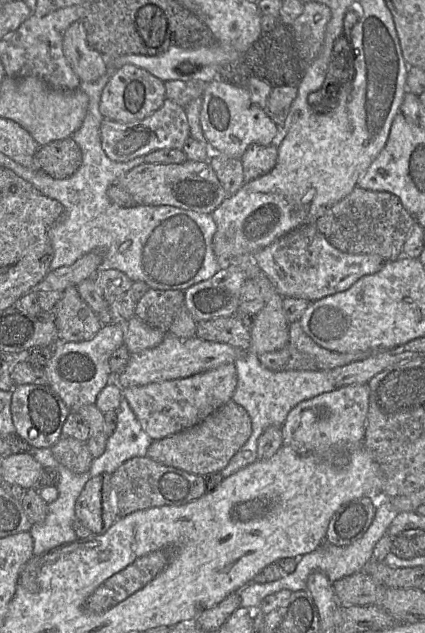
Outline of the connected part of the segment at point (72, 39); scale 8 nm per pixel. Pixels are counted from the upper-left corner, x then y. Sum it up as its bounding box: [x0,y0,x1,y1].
[63,21,107,82]

